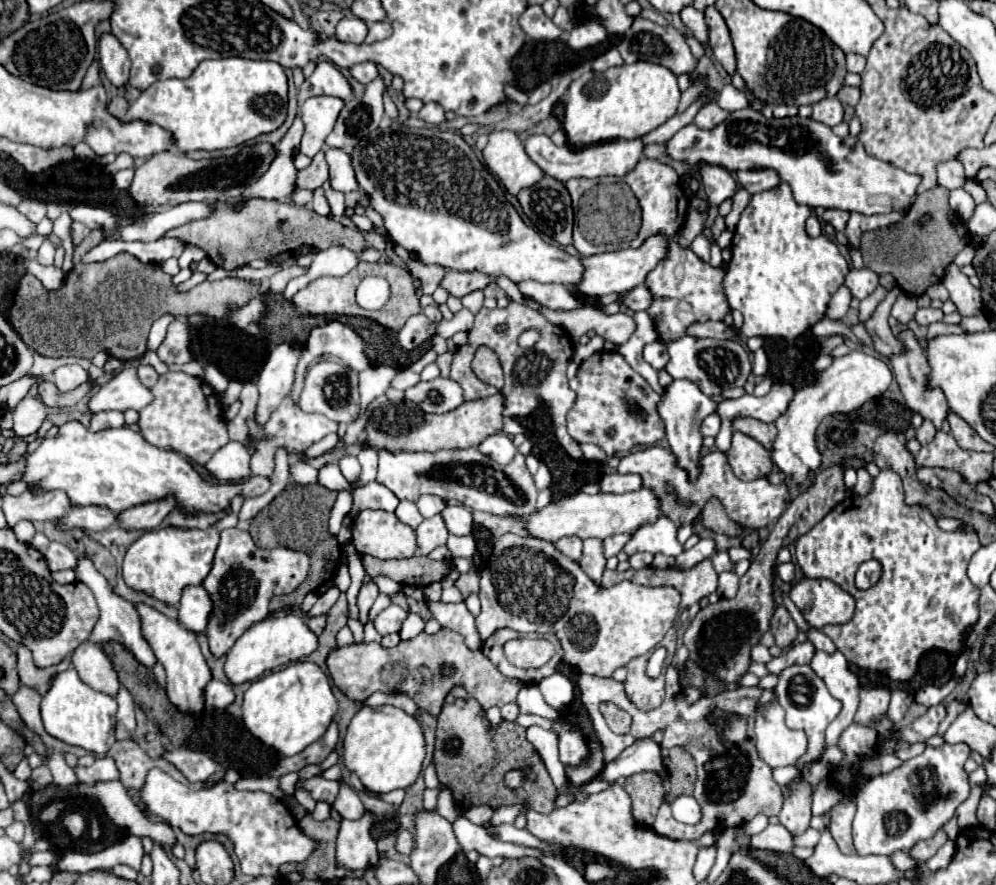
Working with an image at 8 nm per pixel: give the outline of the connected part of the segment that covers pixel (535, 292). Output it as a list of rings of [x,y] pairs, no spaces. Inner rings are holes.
[[[523,281],[523,283],[517,283],[517,287],[523,295],[529,295],[531,299],[535,299],[537,303],[541,303],[549,309],[575,309],[575,307],[579,307],[579,301],[573,297],[571,291],[567,291],[565,285]]]

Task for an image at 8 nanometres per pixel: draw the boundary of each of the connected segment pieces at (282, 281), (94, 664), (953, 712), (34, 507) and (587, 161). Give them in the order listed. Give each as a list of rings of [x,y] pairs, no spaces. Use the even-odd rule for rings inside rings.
[[[293,265],[293,267],[285,267],[281,273],[273,275],[273,277],[269,279],[269,293],[283,293],[285,287],[287,287],[287,283],[289,283],[293,277],[299,277],[299,275],[305,273],[305,271],[301,271],[301,269],[303,269],[303,267]]]
[[[89,641],[81,643],[73,657],[71,663],[75,665],[79,677],[91,685],[95,691],[107,693],[111,697],[117,695],[119,691],[119,679],[117,679],[117,671],[113,669],[111,659],[105,655],[105,651],[99,645],[93,645]]]
[[[953,699],[951,703],[947,703],[947,717],[945,717],[945,719],[941,721],[941,725],[939,725],[939,735],[941,735],[943,731],[947,731],[949,723],[953,723],[953,721],[957,719],[957,715],[963,713],[965,709],[967,709],[967,703],[961,701],[961,699]]]
[[[25,491],[19,497],[3,496],[1,509],[5,513],[7,525],[13,529],[21,519],[27,521],[45,521],[45,519],[61,519],[71,509],[71,503],[63,491],[49,491],[43,495],[31,495]]]
[[[531,135],[525,141],[527,155],[543,169],[543,173],[547,173],[547,175],[551,175],[551,177],[555,177],[555,179],[559,179],[563,183],[573,179],[573,177],[601,177],[601,175],[623,177],[643,157],[643,149],[645,149],[643,139],[607,141],[607,143],[597,143],[597,145],[583,147],[583,149],[575,149],[575,151],[569,145],[557,147],[547,135]]]

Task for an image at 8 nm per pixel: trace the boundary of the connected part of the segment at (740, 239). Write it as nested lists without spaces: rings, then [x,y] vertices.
[[[779,183],[779,187],[771,191],[763,191],[753,195],[751,203],[743,211],[735,237],[733,237],[733,259],[727,265],[723,289],[731,309],[739,309],[743,315],[743,335],[745,337],[781,337],[795,339],[807,329],[811,329],[817,321],[825,317],[831,295],[843,285],[845,275],[849,273],[849,265],[845,257],[839,253],[839,247],[825,235],[811,239],[805,233],[805,219],[811,215],[811,207],[799,205],[793,199],[791,187],[787,183]]]

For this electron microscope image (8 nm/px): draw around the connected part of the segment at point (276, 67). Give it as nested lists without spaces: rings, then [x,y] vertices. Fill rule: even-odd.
[[[227,57],[215,61],[201,61],[199,67],[187,79],[155,81],[129,107],[123,121],[155,123],[173,135],[175,147],[179,151],[189,153],[195,149],[215,151],[241,145],[263,133],[275,131],[285,121],[285,115],[287,115],[287,77],[283,67],[275,61],[251,61],[243,57]]]

